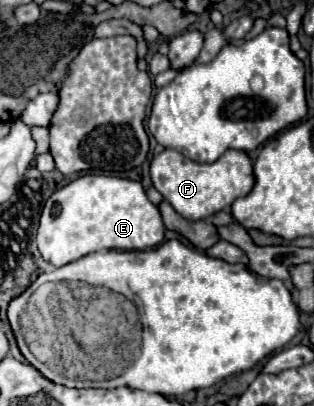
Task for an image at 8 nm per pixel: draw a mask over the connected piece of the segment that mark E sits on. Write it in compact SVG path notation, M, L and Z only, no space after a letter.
M82 175L54 191L46 201L36 243L40 255L54 267L60 267L104 249L152 249L162 243L162 239L162 215L146 197L140 181L108 175Z

